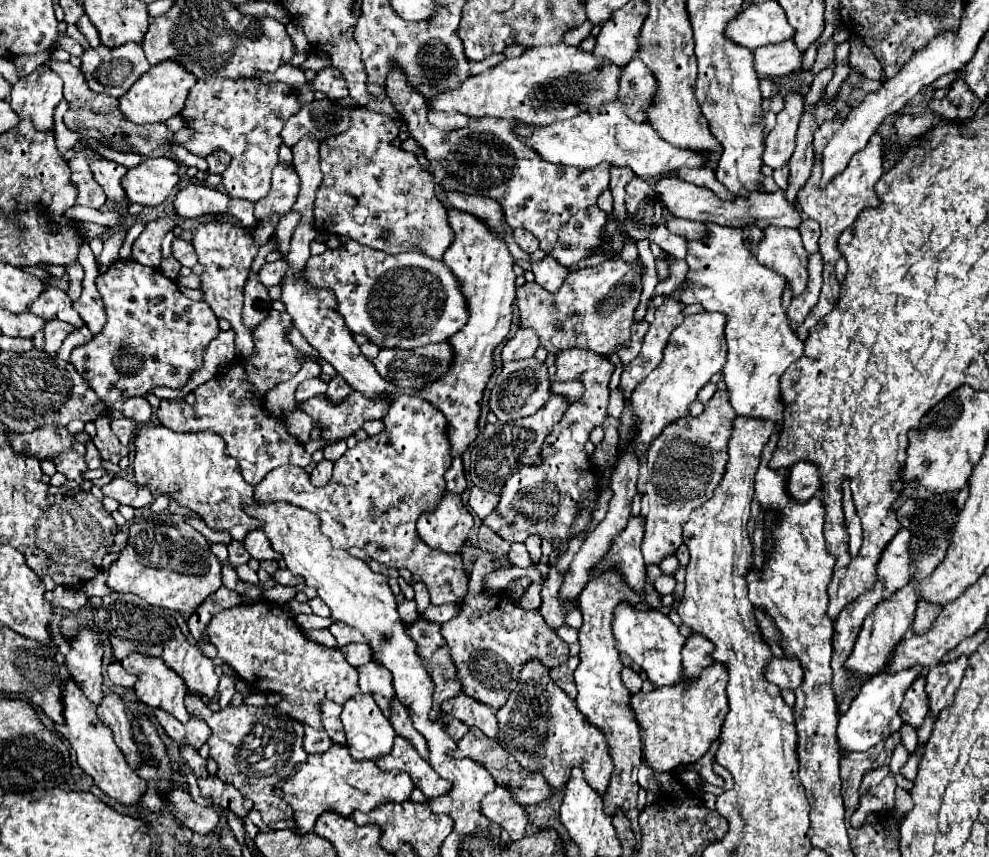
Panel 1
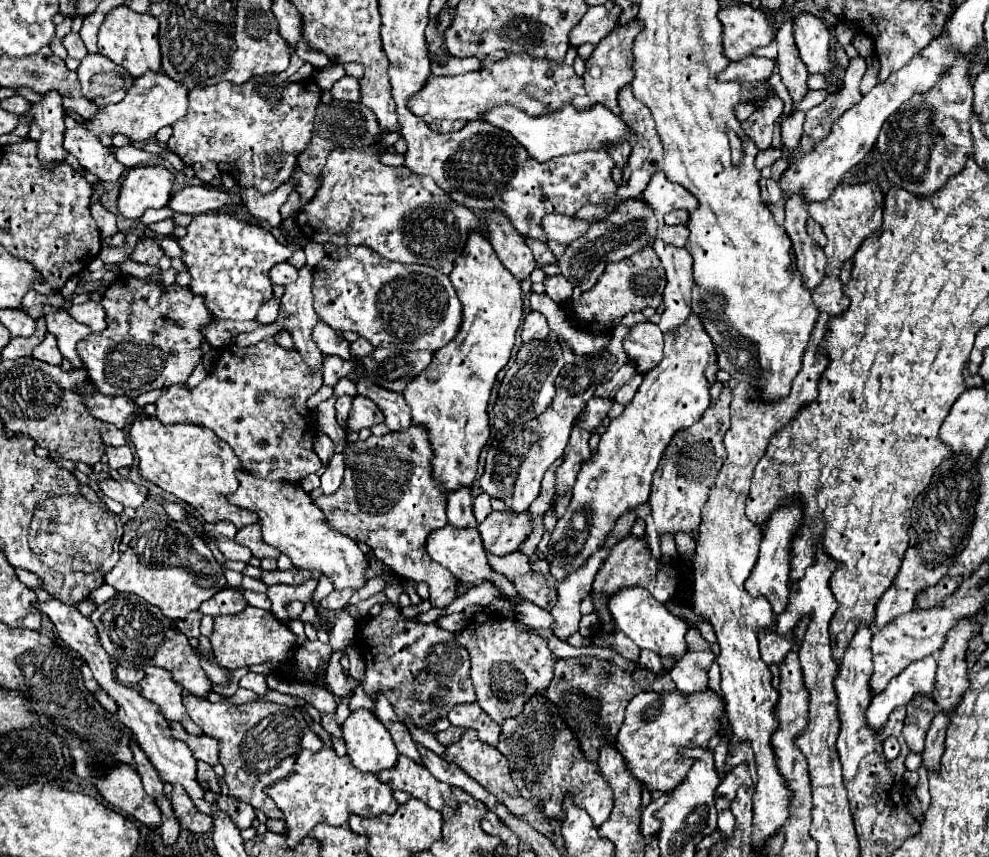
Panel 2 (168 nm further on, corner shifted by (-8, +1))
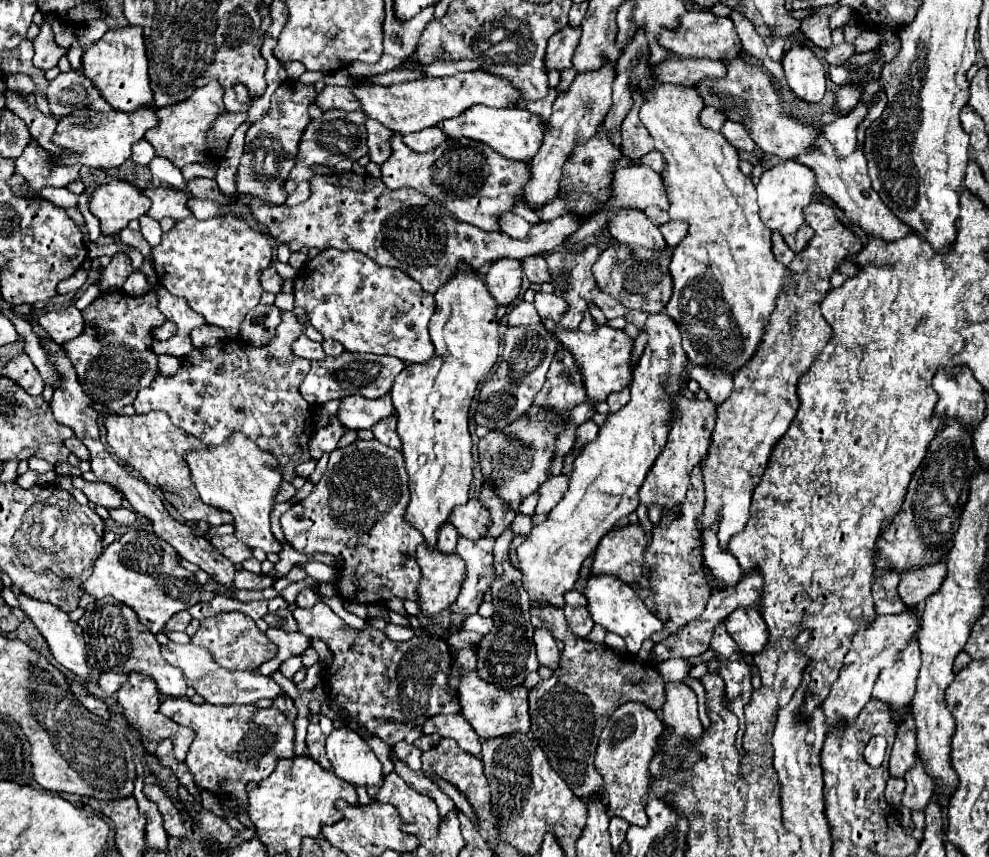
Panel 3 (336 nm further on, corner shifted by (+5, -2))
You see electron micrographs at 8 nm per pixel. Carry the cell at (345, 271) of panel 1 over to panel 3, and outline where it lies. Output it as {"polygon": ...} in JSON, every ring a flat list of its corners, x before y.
{"polygon":[[322,250,316,258,306,262,294,280,296,304,306,308,308,322,324,336,338,340,348,352,368,352,380,356,394,356,406,364,422,364,434,356,428,334,428,320,436,308,434,296,428,296,416,280,396,268,378,266,360,252]]}

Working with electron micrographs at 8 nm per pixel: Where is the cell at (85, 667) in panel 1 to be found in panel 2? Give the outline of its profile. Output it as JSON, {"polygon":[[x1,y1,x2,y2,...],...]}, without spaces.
{"polygon":[[87,663,81,665,81,673,83,673,83,679,85,679,85,687,91,691,91,695,93,695,109,713,117,713,115,701,97,685,97,681,93,681,93,673,91,673,91,669,87,667]]}

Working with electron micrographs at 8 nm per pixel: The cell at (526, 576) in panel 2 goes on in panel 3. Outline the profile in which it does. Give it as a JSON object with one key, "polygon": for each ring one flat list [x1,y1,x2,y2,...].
{"polygon":[[530,608,530,622,534,628,550,630,556,640,564,642,560,668,548,680,552,688,536,688,530,692,532,734,548,756,552,770,568,782,578,798,588,800,590,796,602,796,602,780,594,768,600,732,612,712,622,706,622,698,624,702,642,702,656,714,662,714,662,704,666,700,662,676,650,662,640,660,628,650,616,652,604,644,574,636,562,608]]}

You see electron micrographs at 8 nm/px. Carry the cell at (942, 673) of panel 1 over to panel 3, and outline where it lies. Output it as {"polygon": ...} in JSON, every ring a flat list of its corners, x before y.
{"polygon":[[916,762,916,768,906,776,906,790,902,796,902,806,908,810,924,810,934,794,932,778,924,772,922,762]]}

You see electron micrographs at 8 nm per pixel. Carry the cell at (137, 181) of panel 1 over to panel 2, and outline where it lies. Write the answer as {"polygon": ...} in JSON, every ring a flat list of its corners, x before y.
{"polygon":[[131,167,119,193,119,213,127,219,139,219,147,207,165,207,171,199,173,183,175,175,165,167]]}

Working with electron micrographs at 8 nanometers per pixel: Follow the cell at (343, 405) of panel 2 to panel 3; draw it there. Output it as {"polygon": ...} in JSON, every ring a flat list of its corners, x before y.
{"polygon":[[332,418,326,428,322,428,320,432,314,432,314,436,310,440,310,456,314,460,318,460,322,454,326,454,326,452,330,454,336,448,342,434,344,434,344,426,340,424,338,418]]}

